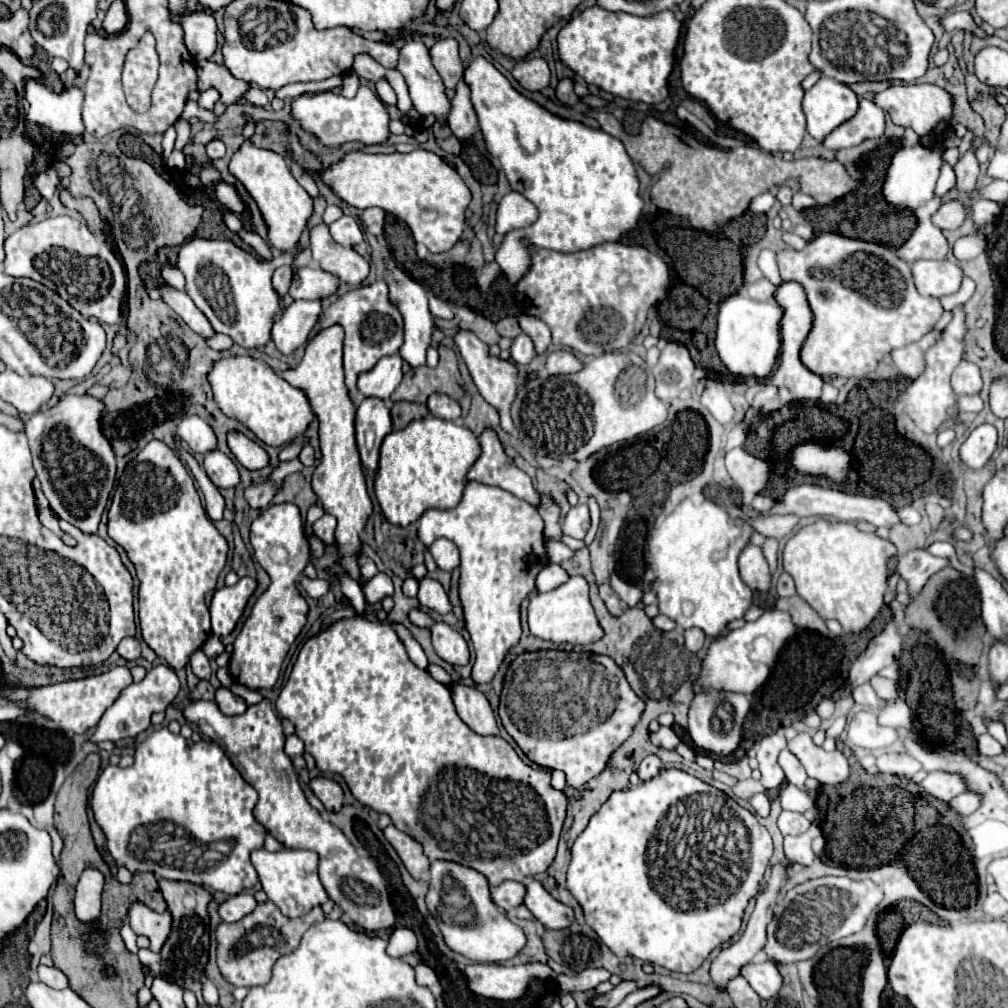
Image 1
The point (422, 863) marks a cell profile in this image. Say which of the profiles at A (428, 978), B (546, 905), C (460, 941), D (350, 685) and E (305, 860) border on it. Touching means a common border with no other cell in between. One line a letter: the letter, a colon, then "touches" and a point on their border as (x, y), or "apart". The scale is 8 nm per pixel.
A: apart
B: apart
C: touches (429, 870)
D: touches (413, 838)
E: apart

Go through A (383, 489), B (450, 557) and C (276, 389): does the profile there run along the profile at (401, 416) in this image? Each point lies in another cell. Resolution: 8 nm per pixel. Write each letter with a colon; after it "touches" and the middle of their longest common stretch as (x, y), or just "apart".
A: touches (411, 422)
B: apart
C: apart

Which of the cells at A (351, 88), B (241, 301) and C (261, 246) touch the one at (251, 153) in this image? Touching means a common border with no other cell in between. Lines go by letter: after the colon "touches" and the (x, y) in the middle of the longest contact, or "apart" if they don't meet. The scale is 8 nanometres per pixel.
A: apart
B: touches (297, 242)
C: touches (271, 246)

